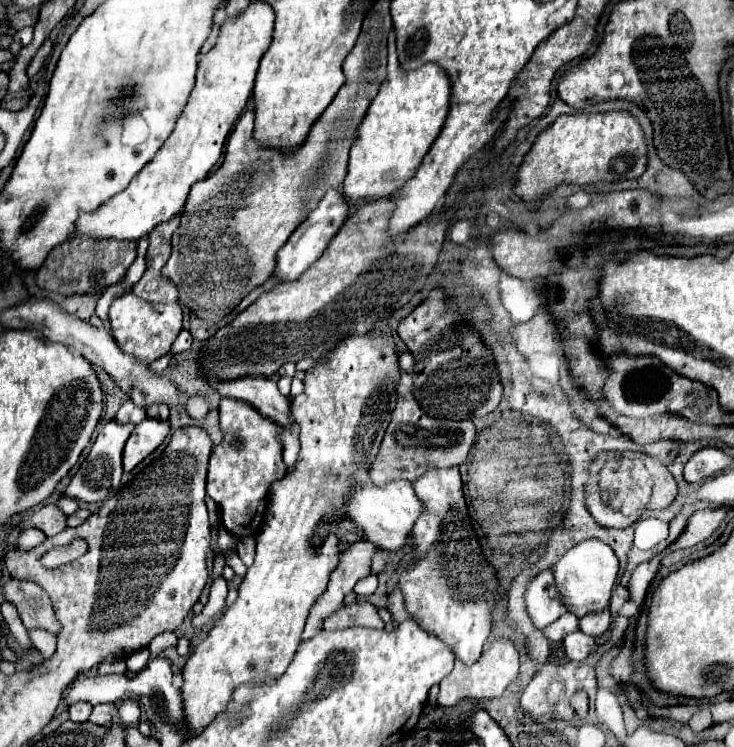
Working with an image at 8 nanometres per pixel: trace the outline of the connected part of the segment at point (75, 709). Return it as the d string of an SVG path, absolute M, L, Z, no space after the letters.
M77 702L77 704L71 704L69 706L69 718L71 722L85 722L91 714L91 704L85 704L85 702Z

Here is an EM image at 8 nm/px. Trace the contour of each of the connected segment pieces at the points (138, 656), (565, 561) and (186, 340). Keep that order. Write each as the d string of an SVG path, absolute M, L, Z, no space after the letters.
M142 648L127 658L127 672L129 674L137 674L145 668L145 664L150 660L150 652L148 648Z
M589 538L585 542L579 542L571 550L567 550L563 556L559 556L551 570L555 576L555 584L563 606L567 608L567 612L581 618L587 612L597 612L609 606L611 588L619 572L619 560L615 552L609 546L605 546L601 540Z
M183 330L179 336L177 336L177 340L175 340L175 344L173 344L173 354L179 354L179 352L183 352L183 350L187 350L189 346L191 346L191 342L193 342L193 336L191 336L191 332L189 330Z

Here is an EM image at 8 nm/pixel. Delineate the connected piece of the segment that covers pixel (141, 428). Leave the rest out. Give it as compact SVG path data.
M145 418L139 426L135 426L123 450L125 472L131 472L145 456L149 456L165 440L167 434L169 434L169 422Z

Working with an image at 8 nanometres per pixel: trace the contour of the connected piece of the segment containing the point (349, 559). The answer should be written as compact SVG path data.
M363 538L341 552L339 566L335 568L335 572L331 572L327 590L315 602L307 618L303 640L311 638L319 628L323 628L323 620L343 604L345 594L351 592L361 578L371 574L371 556L375 554L375 550L377 546Z

